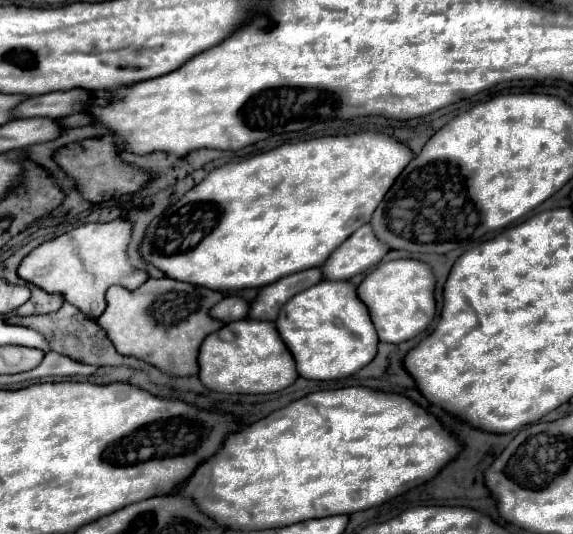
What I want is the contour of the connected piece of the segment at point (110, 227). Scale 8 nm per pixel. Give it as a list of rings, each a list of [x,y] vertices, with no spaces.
[[[115,219],[109,223],[87,223],[33,249],[21,261],[17,275],[47,293],[61,295],[63,301],[75,305],[81,313],[97,319],[105,309],[105,291],[111,285],[121,285],[133,291],[143,285],[143,281],[147,281],[145,271],[137,271],[129,265],[129,239],[131,223],[127,219]]]

